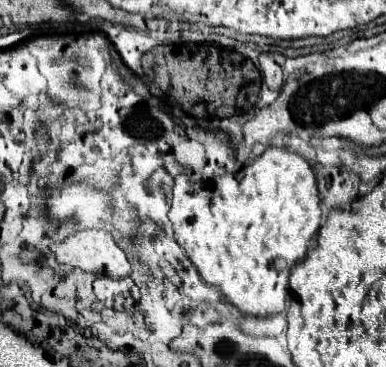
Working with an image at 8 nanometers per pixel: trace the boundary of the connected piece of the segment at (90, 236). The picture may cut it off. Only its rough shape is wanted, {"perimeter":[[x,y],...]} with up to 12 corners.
{"perimeter":[[106,230],[54,244],[62,264],[126,278],[132,264]]}

